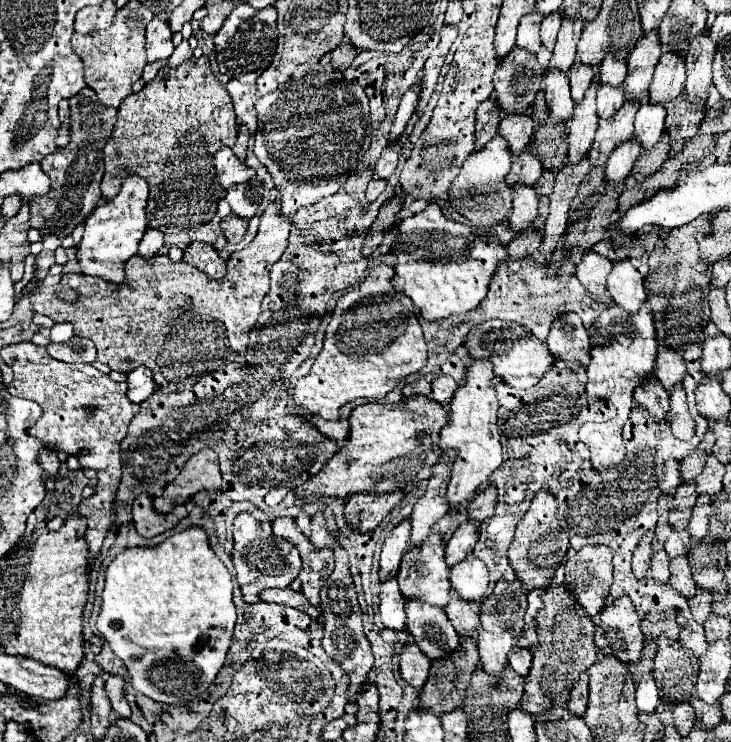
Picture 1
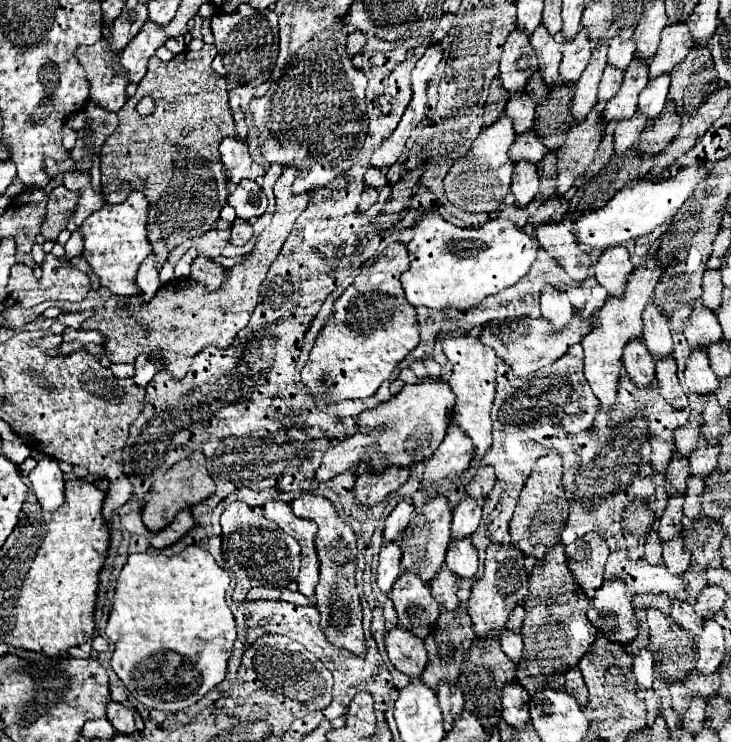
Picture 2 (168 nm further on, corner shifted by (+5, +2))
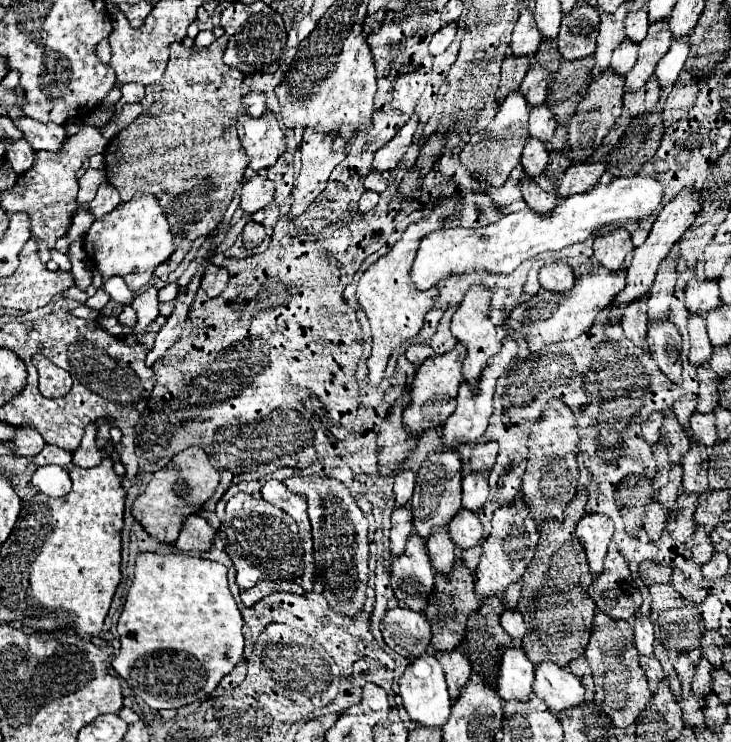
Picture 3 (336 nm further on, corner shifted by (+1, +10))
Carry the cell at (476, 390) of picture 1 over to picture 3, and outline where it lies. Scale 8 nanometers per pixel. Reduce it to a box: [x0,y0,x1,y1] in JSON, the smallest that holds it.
[450,287,502,393]

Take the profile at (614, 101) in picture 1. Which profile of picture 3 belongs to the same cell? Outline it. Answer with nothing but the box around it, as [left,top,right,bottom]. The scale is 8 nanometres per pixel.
[610,41,638,75]

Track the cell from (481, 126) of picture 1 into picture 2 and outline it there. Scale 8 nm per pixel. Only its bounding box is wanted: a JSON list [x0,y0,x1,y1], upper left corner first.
[484,77,510,125]

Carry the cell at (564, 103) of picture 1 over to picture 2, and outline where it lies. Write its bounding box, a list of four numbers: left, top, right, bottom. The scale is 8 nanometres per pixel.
[530,25,562,87]

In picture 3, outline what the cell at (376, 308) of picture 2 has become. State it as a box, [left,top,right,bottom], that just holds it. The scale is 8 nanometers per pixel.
[356,197,462,385]

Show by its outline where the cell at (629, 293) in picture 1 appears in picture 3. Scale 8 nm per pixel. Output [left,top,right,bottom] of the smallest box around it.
[594,229,634,271]

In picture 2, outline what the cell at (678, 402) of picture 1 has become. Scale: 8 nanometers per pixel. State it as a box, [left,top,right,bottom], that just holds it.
[656,355,688,409]

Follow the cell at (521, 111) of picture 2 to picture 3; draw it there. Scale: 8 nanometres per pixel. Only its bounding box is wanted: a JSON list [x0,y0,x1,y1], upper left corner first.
[520,69,548,107]

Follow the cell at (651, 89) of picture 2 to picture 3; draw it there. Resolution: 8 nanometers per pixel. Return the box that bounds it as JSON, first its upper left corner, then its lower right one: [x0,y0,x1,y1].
[656,39,690,87]

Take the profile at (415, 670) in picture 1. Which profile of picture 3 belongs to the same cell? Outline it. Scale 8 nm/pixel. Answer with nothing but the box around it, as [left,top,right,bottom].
[382,607,430,659]

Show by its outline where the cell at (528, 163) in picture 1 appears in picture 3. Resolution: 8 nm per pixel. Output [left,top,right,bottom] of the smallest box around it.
[528,105,556,141]

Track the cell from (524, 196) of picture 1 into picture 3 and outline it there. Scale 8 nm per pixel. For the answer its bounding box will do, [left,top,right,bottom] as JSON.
[520,139,548,177]

